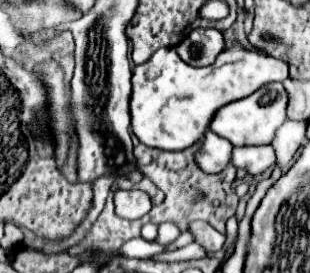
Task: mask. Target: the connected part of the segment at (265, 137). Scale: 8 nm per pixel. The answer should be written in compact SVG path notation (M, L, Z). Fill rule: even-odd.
M268 83L256 93L224 105L210 125L214 133L228 139L234 147L250 147L250 145L270 145L276 137L276 131L286 121L286 107L288 107L288 93L282 83Z

